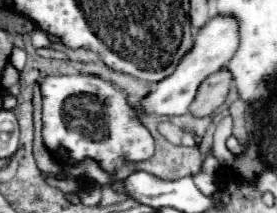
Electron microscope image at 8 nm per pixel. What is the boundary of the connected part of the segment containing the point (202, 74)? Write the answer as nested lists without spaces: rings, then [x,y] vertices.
[[[215,16],[211,18],[195,36],[193,48],[181,58],[177,64],[175,72],[169,74],[167,78],[155,82],[151,92],[141,98],[141,108],[147,114],[159,114],[159,116],[175,116],[175,114],[185,114],[189,110],[189,104],[195,98],[195,90],[199,84],[213,72],[219,72],[235,54],[239,44],[239,30],[237,30],[237,20],[231,16]]]

